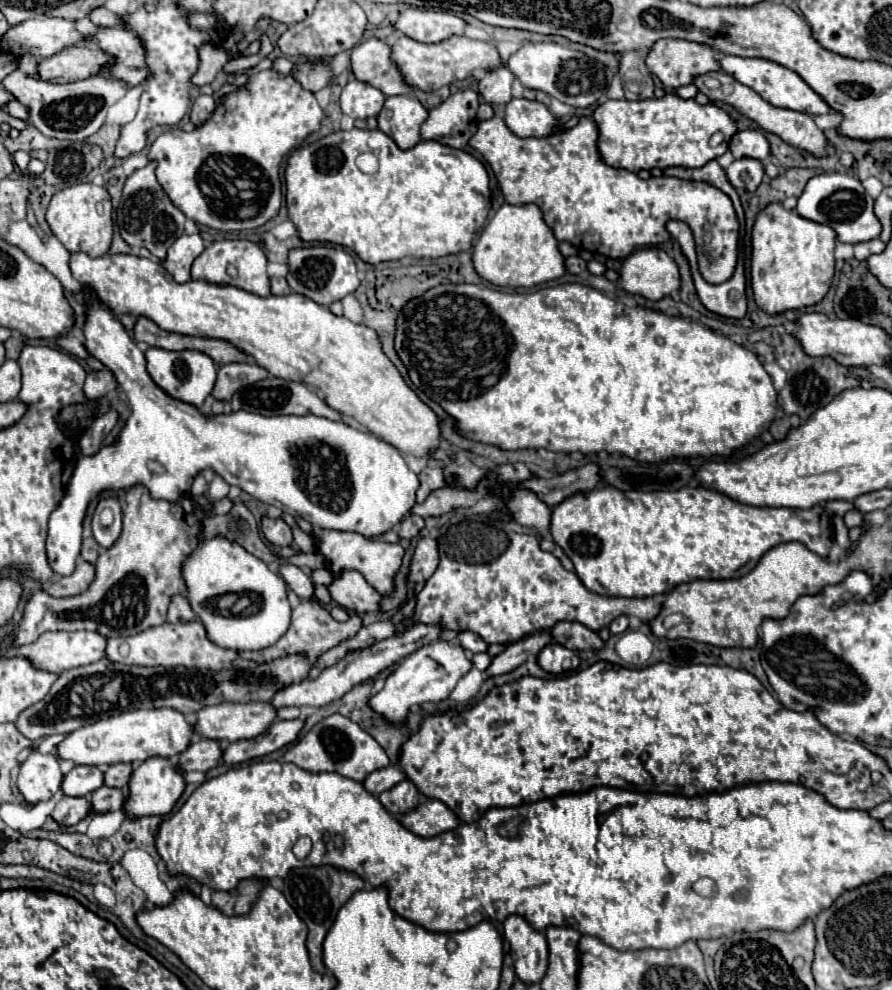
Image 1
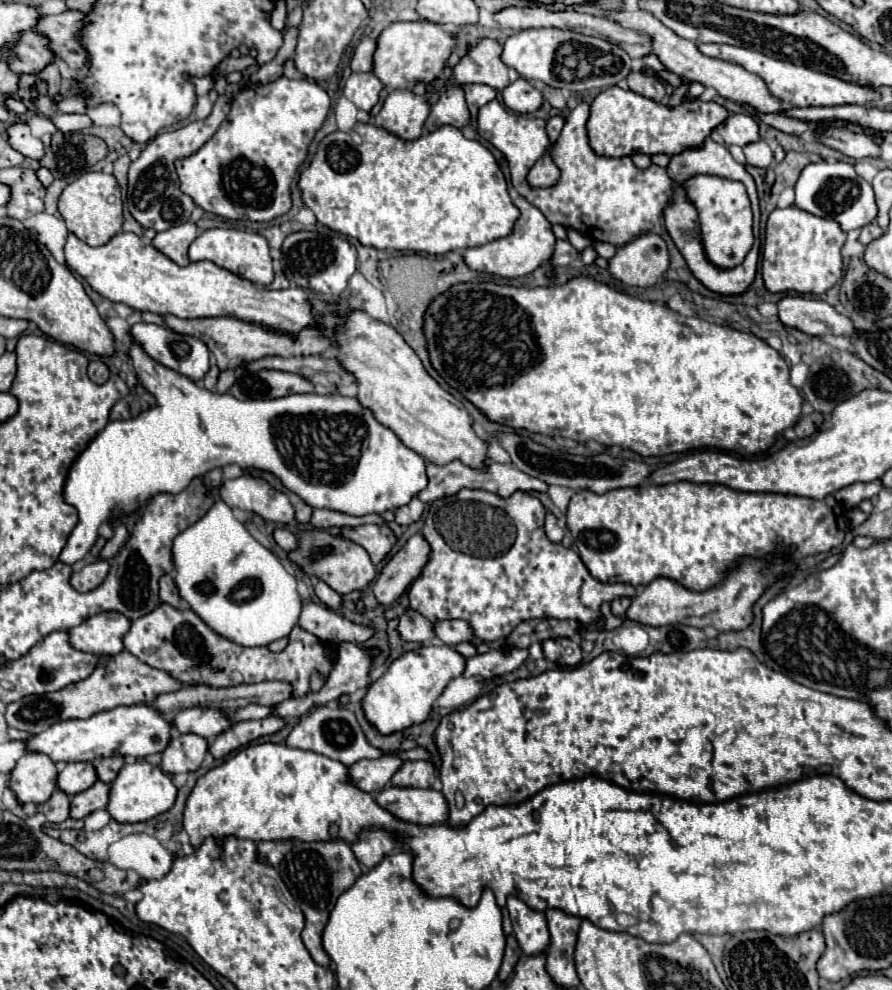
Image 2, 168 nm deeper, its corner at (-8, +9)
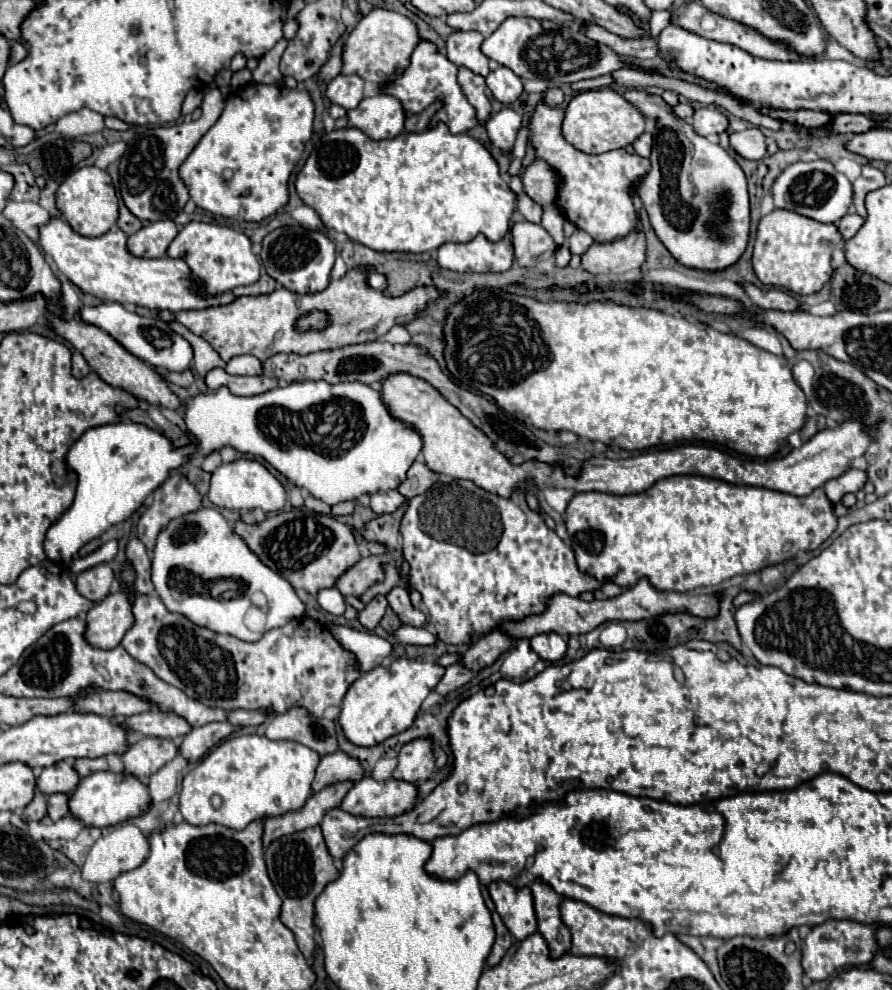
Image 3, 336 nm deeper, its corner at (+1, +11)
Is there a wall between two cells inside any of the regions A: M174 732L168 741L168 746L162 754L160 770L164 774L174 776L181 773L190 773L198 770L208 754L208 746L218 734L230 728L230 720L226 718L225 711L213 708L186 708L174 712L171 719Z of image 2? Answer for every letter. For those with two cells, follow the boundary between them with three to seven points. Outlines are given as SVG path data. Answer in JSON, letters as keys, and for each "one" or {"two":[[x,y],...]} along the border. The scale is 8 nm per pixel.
{"A":{"two":[[174,732],[196,733],[208,743]]}}

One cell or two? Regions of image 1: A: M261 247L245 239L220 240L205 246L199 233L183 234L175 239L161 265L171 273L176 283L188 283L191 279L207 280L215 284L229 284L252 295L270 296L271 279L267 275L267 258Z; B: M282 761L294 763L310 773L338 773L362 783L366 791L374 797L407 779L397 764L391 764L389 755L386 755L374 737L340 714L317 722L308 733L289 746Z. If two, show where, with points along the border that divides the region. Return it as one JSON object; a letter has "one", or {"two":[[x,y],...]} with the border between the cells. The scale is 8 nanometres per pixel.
{"A":{"two":[[206,246],[191,265],[190,275],[192,278]]},"B":{"two":[[391,764],[377,768],[361,782]]}}

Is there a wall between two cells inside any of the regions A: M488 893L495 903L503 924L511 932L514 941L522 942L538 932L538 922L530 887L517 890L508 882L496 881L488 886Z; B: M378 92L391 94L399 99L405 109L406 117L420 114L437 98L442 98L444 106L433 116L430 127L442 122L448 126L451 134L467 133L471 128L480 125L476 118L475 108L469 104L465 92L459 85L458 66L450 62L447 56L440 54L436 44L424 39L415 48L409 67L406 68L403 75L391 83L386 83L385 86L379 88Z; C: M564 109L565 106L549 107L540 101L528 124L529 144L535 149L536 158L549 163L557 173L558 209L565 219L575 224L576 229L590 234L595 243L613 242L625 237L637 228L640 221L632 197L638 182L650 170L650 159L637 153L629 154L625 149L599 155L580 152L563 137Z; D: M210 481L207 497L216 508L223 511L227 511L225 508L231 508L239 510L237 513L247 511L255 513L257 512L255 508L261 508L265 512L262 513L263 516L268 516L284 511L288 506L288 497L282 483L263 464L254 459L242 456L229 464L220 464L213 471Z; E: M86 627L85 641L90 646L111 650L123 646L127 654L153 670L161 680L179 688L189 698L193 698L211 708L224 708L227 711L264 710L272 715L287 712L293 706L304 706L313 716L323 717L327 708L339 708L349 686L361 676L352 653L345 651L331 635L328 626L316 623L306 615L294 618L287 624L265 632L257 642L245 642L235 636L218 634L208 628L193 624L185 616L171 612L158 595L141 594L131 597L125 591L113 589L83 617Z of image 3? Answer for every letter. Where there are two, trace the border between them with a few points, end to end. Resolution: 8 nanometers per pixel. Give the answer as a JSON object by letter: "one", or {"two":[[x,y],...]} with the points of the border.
{"A":"one","B":"one","C":"one","D":"one","E":{"two":[[133,598],[131,601],[132,624],[122,636],[120,644]]}}

